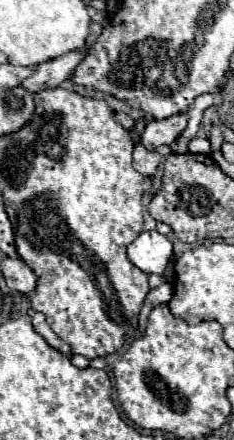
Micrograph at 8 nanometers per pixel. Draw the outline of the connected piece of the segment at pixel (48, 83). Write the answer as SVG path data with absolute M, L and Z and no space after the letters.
M73 50L73 52L63 54L61 58L43 62L37 66L35 74L25 78L21 84L29 92L41 92L41 90L57 88L63 80L67 80L73 74L73 70L81 64L83 58L85 58L85 50Z

